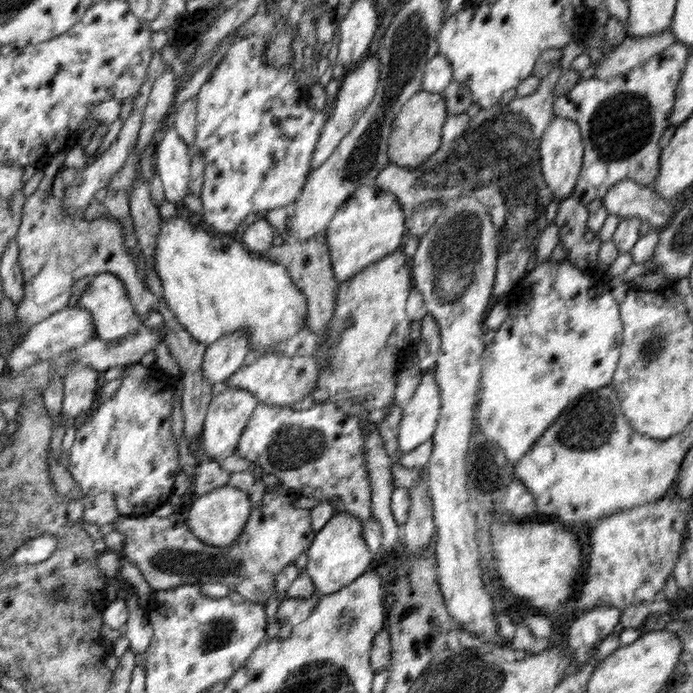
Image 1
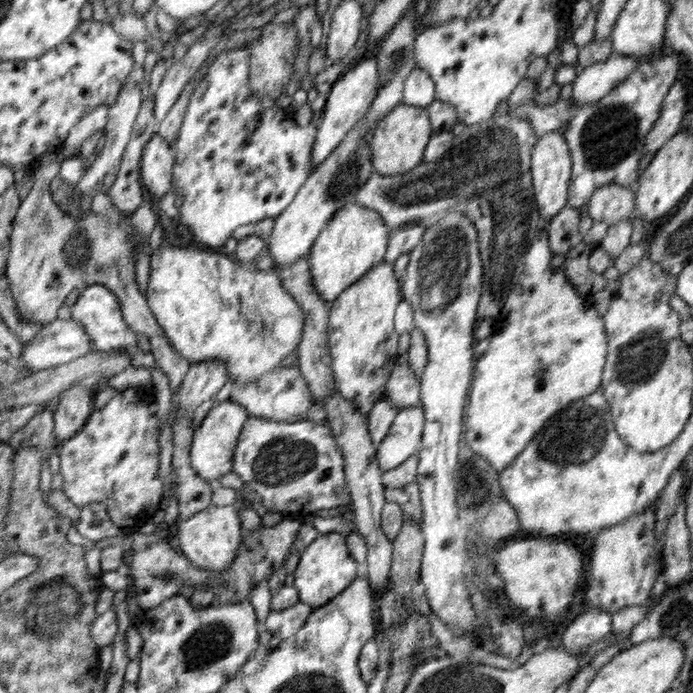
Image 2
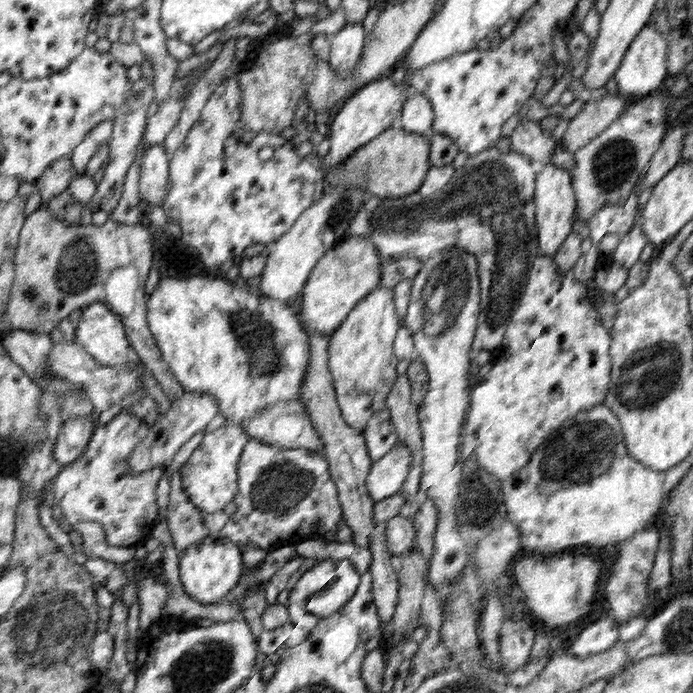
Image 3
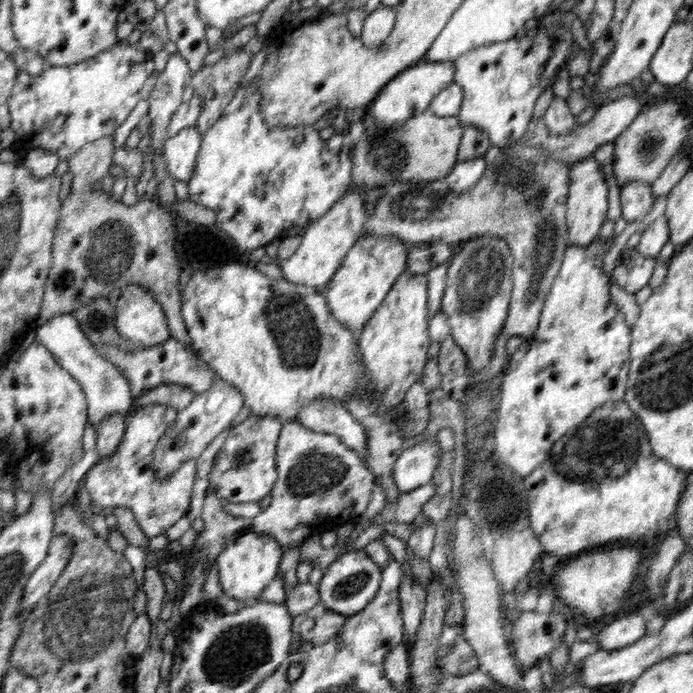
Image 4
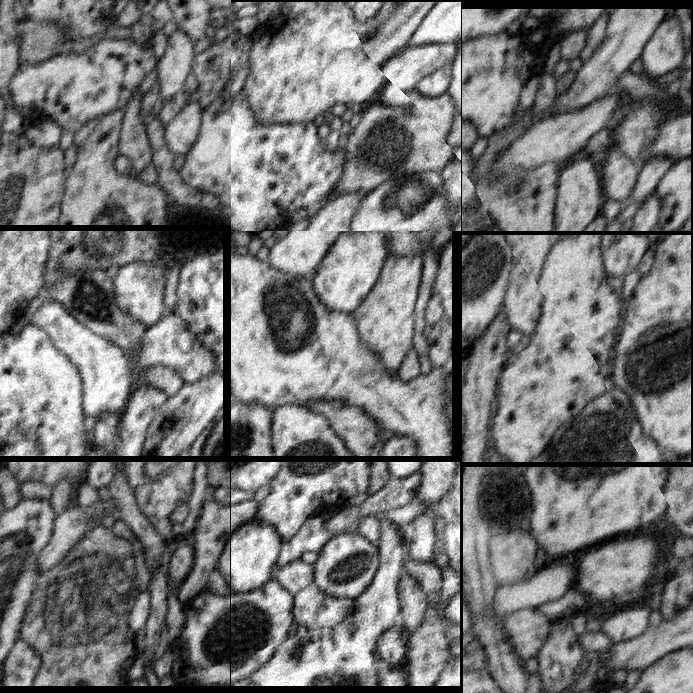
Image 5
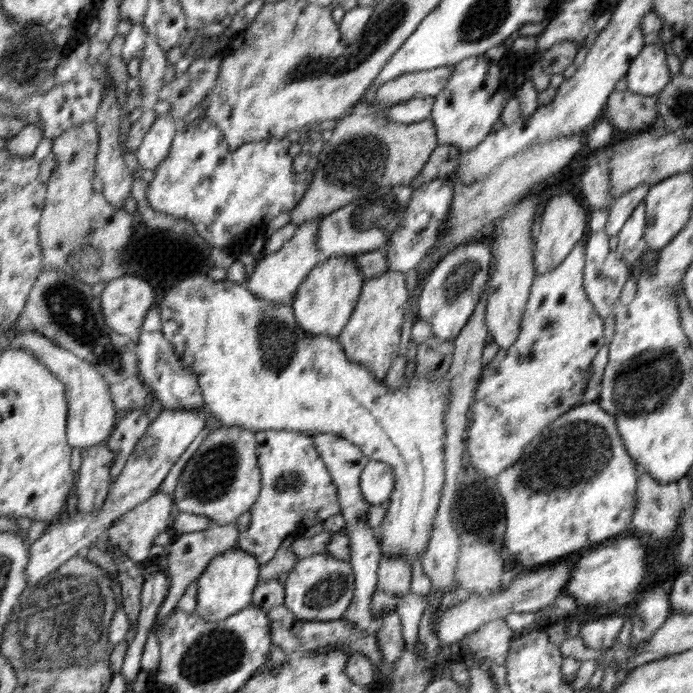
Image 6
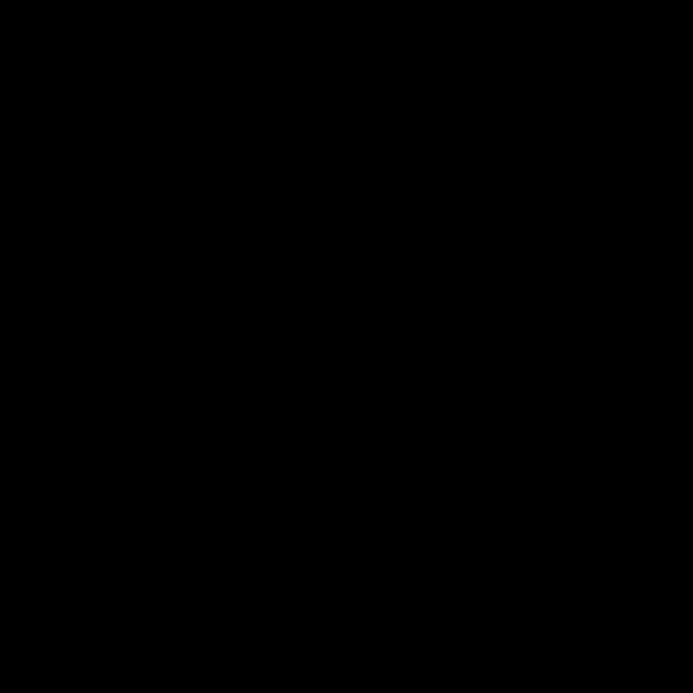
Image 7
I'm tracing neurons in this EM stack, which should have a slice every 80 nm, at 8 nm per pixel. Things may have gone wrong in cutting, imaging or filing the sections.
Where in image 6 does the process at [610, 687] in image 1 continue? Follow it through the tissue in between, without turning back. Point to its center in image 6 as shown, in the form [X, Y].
[662, 688]

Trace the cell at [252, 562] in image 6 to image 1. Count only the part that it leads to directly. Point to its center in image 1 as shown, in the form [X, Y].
[218, 519]

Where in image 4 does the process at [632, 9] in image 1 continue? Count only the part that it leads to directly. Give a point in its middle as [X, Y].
[672, 63]

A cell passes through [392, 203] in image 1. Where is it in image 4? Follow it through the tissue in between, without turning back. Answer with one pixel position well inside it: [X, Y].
[354, 294]

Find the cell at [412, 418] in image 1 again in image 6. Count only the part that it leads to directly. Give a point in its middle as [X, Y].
[377, 481]

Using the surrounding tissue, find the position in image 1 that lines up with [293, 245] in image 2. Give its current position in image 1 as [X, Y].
[306, 231]

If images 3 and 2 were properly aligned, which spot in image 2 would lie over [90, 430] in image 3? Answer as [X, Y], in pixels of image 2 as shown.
[93, 408]

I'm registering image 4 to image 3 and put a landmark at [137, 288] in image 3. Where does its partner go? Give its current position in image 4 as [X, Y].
[169, 275]

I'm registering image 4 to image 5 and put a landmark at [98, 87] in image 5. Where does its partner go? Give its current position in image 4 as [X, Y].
[97, 103]

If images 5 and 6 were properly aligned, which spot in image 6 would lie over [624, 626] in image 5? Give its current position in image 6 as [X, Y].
[596, 638]

